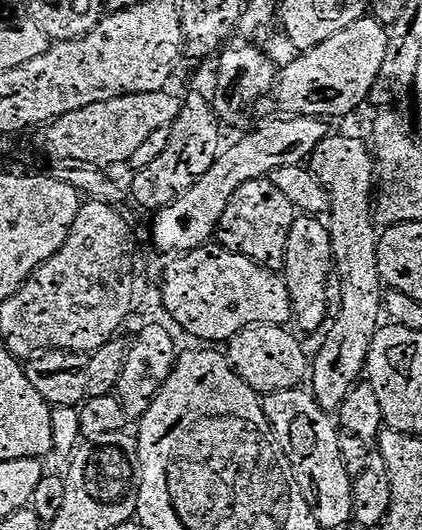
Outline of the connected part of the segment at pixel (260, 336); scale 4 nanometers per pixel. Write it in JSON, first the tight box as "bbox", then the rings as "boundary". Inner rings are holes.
{"bbox":[226,324,310,394],"boundary":[[[251,324],[234,333],[226,344],[226,355],[232,369],[258,394],[299,388],[310,372],[310,356],[282,324]]]}

